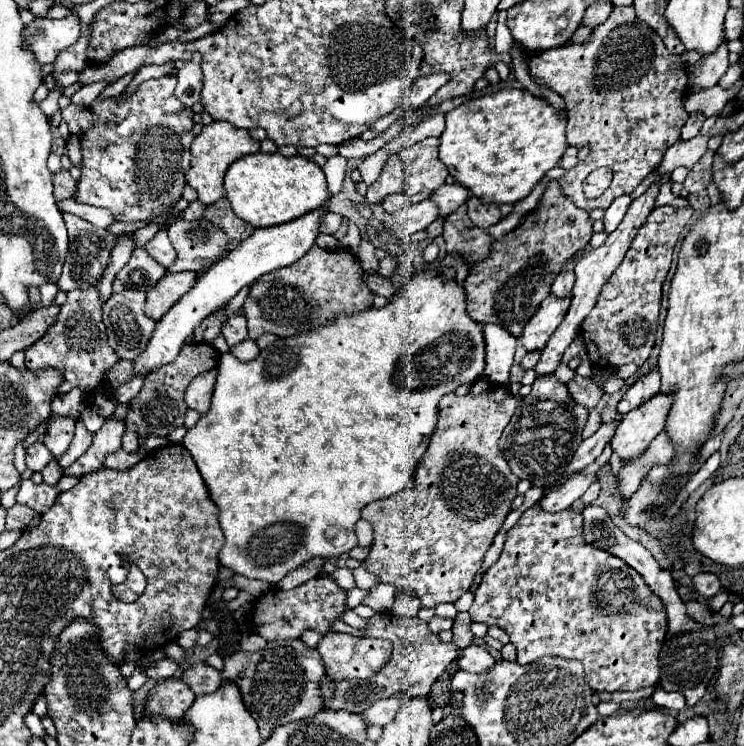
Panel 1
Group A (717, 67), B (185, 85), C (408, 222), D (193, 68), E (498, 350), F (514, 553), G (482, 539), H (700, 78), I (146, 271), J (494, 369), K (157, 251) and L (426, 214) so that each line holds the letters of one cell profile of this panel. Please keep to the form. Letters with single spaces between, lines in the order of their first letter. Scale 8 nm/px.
A H
B D
C L
E J
F
G
I
K

